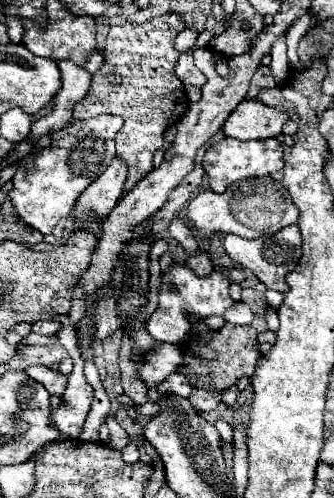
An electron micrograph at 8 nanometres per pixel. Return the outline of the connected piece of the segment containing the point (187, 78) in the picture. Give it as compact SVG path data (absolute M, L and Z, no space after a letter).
M183 53L177 61L175 67L177 77L183 81L183 85L193 85L193 87L201 87L205 83L205 75L195 67L193 63L193 55L191 53Z

